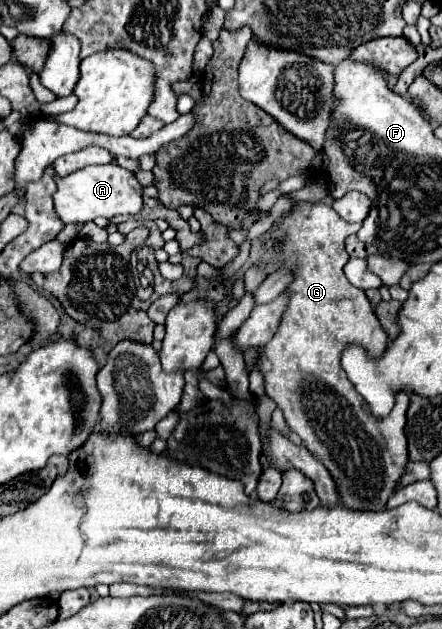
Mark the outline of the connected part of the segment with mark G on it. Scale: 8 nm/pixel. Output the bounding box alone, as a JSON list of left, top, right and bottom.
[258,202,410,512]

